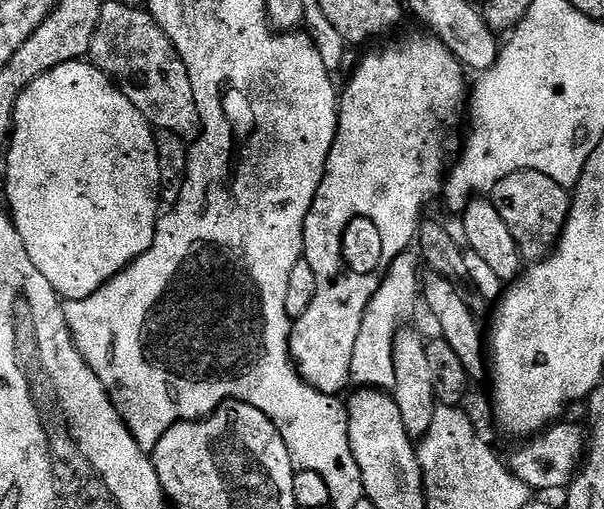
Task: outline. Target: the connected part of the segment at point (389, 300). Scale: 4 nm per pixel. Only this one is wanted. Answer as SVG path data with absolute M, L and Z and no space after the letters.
M408 252L397 256L389 267L377 288L377 292L369 300L365 308L365 316L361 320L361 332L357 332L357 344L353 344L353 360L351 361L351 382L359 388L390 391L394 387L393 380L393 348L395 338L404 329L403 321L415 310L415 302L421 298L421 262L414 253Z

